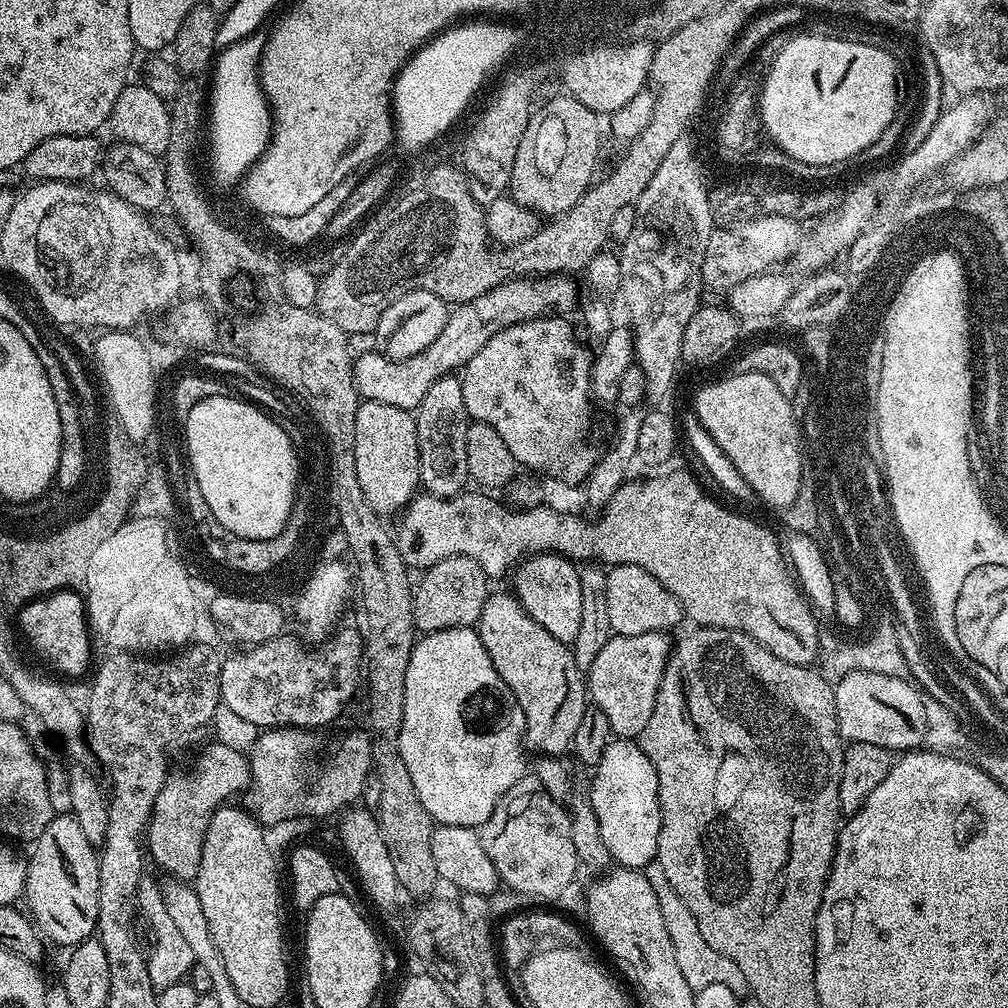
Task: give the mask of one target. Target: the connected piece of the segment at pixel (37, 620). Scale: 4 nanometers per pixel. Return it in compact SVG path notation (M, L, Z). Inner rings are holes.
M64 589L60 592L48 593L19 609L19 616L16 617L16 624L19 633L26 638L31 648L56 671L68 676L80 676L88 668L90 652L92 654L92 636L87 619L86 603L83 595L73 589Z

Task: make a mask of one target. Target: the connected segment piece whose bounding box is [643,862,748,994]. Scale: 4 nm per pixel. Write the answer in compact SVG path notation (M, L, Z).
M655 862L647 865L643 869L644 876L654 886L654 895L658 898L658 907L662 909L662 922L666 922L666 934L670 934L670 943L674 945L674 958L678 961L679 968L686 978L686 982L693 990L699 990L706 986L730 986L737 994L743 993L747 989L746 978L742 978L742 970L726 954L714 950L706 938L702 938L702 930L698 930L698 918L690 914L690 909L686 907L686 902L674 894L674 886L670 886L670 881L666 879L666 874L662 866Z

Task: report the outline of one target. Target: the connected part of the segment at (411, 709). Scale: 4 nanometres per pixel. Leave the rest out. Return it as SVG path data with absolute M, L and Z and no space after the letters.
M475 627L447 628L441 632L429 632L421 635L412 648L410 654L410 666L406 666L406 702L402 710L402 730L398 737L402 762L406 762L406 770L410 770L410 782L414 782L414 790L426 806L426 810L432 815L437 825L449 824L450 826L462 826L463 828L479 829L494 814L498 802L525 775L524 748L526 752L526 729L522 706L518 706L518 698L498 678L498 670L494 670L494 662L490 662L490 654L486 654L486 646L482 646L482 638Z

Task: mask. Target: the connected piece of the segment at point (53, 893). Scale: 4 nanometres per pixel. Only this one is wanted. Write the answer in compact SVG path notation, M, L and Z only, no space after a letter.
M53 815L46 830L31 845L32 856L27 857L28 869L24 883L23 899L28 900L27 911L37 929L49 941L56 944L75 946L84 940L93 939L98 922L98 894L100 893L100 857L97 849L88 841L86 834L82 834L82 826L71 816Z

